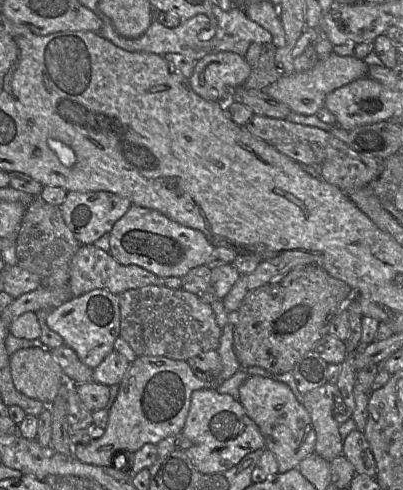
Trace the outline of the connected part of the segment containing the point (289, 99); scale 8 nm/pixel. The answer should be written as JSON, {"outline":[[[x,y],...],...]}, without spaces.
{"outline":[[[330,53],[326,58],[320,58],[313,68],[302,73],[292,73],[281,77],[266,86],[262,91],[271,98],[289,106],[292,112],[302,115],[314,115],[324,106],[326,96],[341,86],[354,80],[366,77],[369,66],[361,59],[350,56],[339,56]]]}

